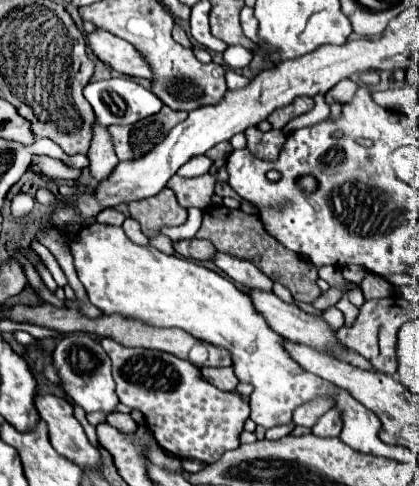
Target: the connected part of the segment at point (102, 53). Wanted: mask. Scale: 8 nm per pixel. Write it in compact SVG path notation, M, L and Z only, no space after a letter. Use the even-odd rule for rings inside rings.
M95 30L87 36L87 40L91 50L113 70L135 78L153 78L153 68L145 62L143 54L139 54L139 50L123 38L117 38L105 30Z

